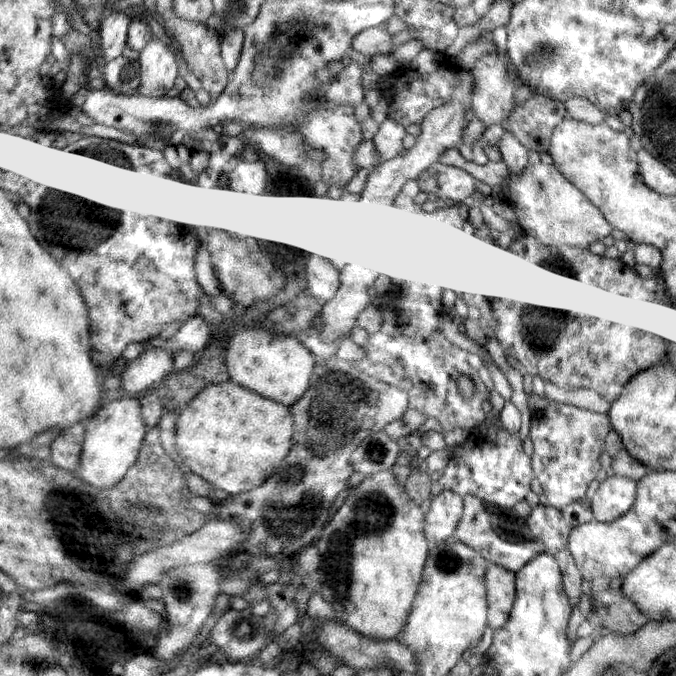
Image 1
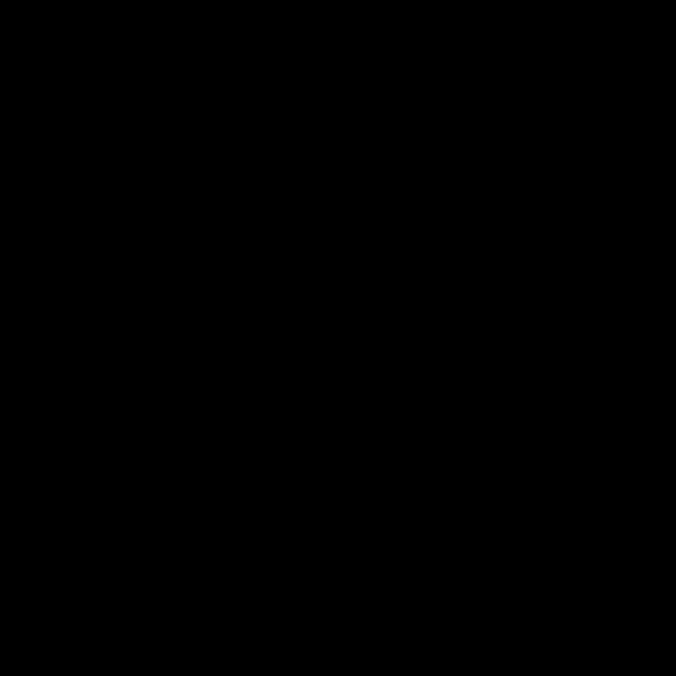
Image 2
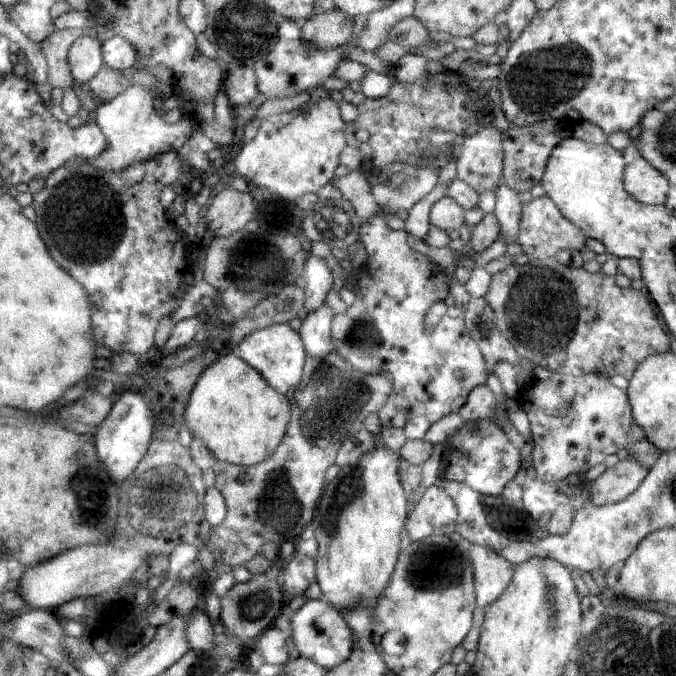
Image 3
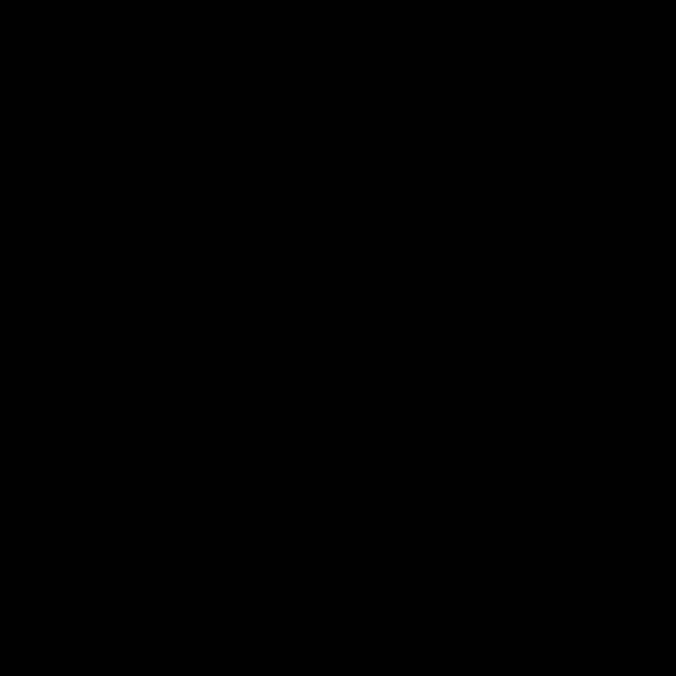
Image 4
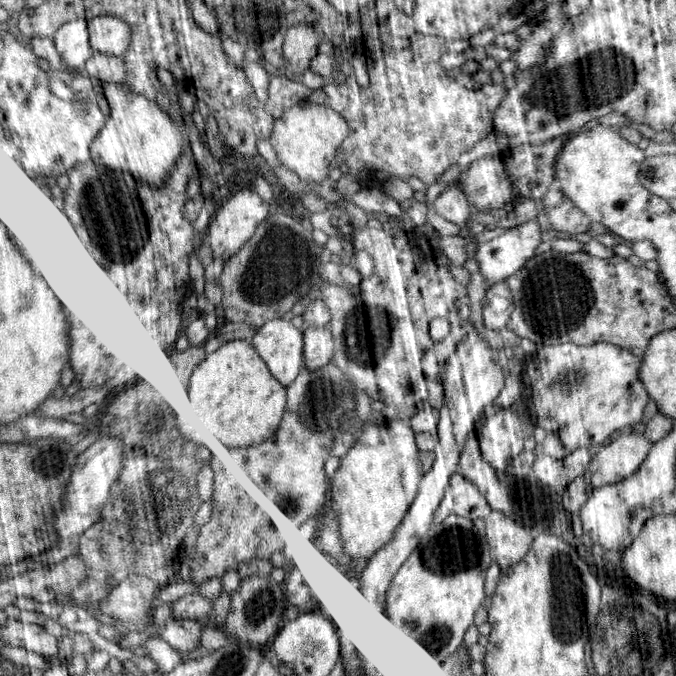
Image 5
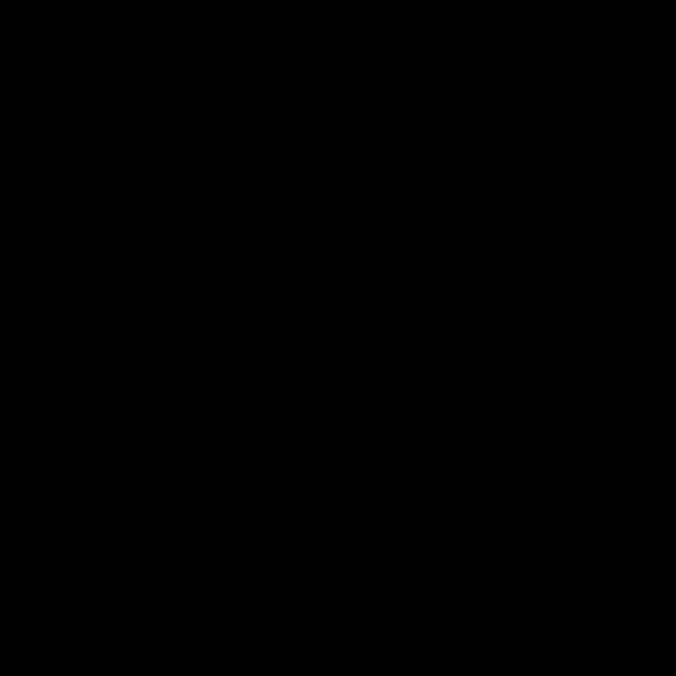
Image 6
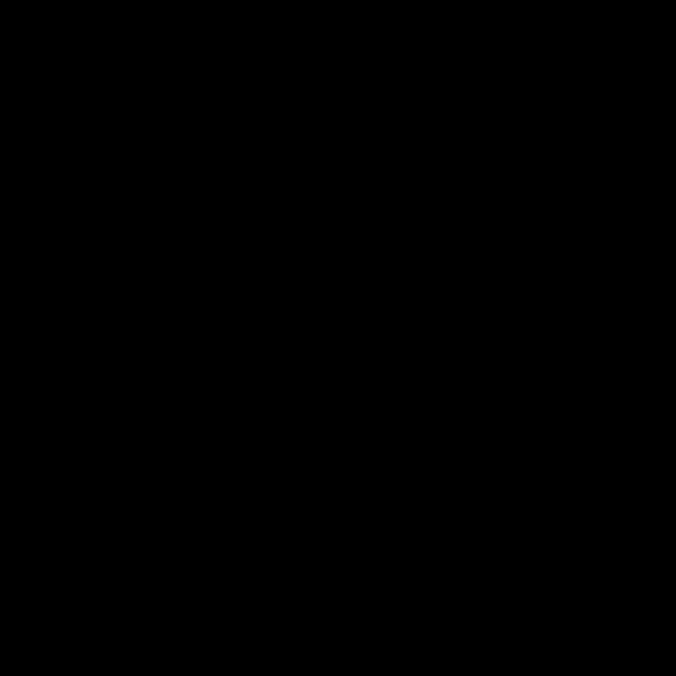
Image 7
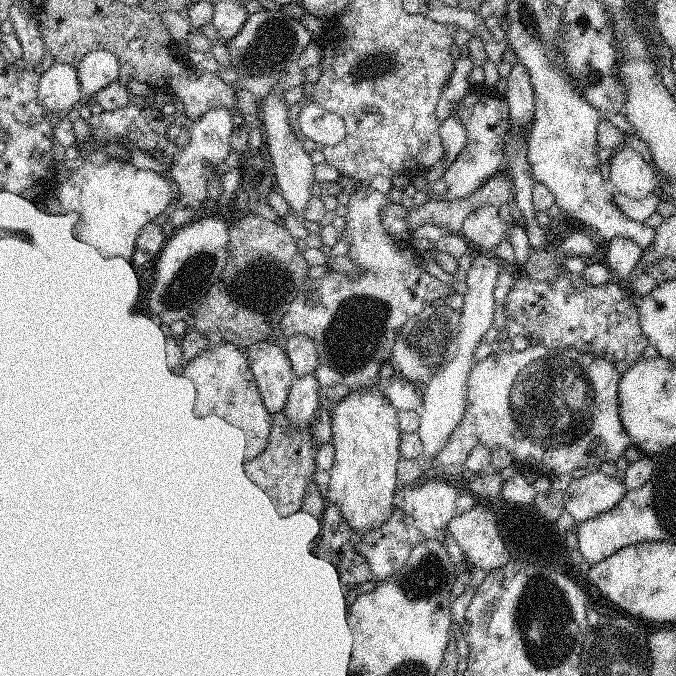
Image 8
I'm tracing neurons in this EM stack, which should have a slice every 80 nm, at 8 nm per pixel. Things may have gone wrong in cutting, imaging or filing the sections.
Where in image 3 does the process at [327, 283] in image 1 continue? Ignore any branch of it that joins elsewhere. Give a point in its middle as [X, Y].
[319, 278]

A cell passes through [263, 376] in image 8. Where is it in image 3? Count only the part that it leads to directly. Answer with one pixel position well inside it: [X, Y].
[278, 352]

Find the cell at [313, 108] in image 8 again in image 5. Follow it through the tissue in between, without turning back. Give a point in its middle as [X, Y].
[305, 141]

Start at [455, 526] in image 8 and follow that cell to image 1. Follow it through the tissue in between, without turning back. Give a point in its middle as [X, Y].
[500, 582]

